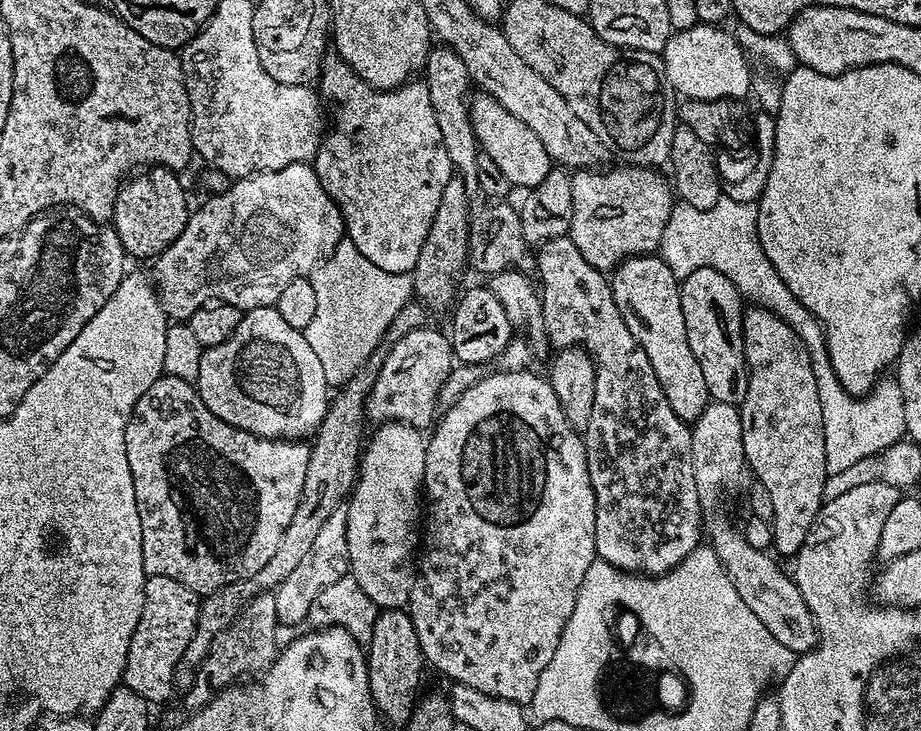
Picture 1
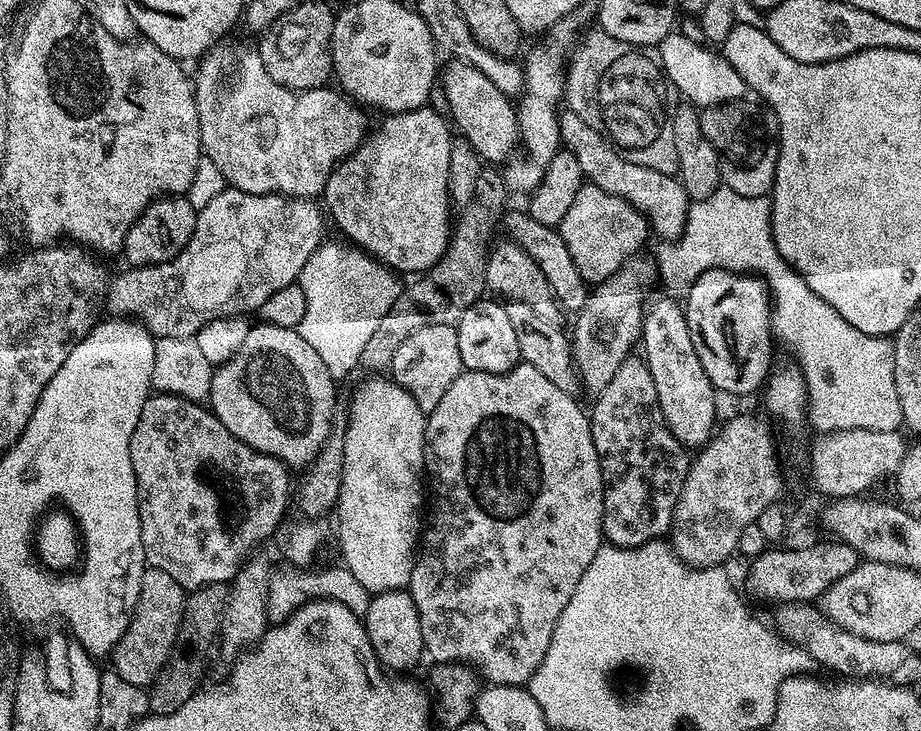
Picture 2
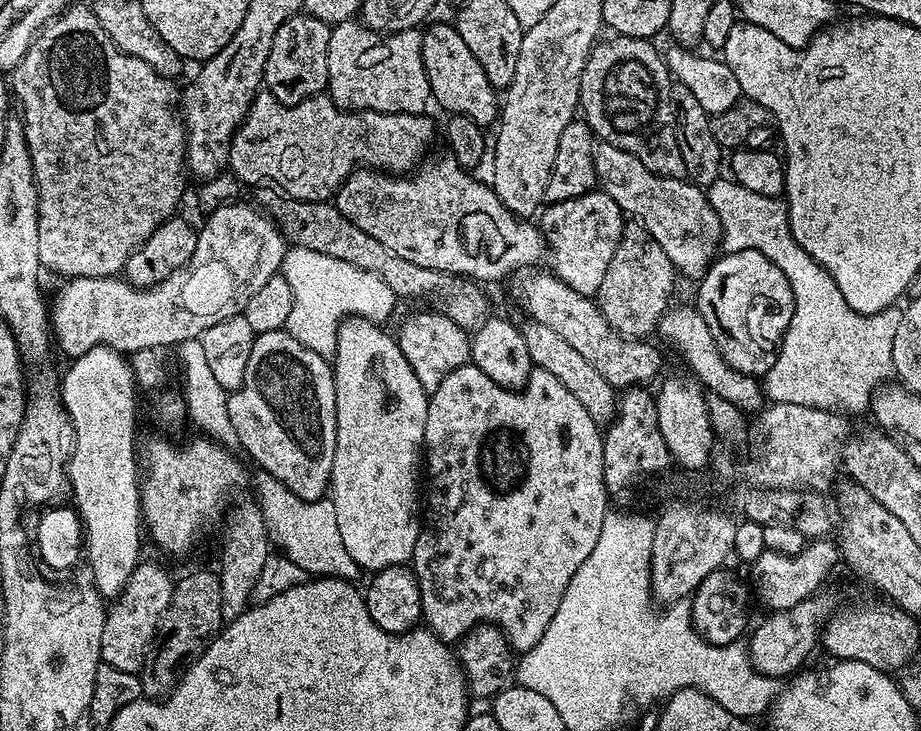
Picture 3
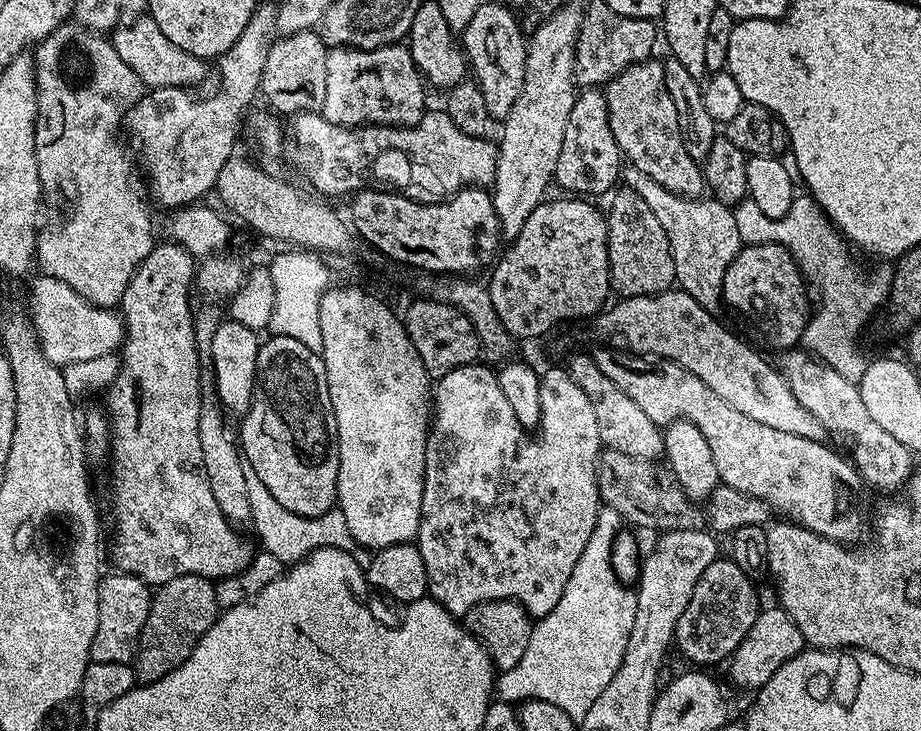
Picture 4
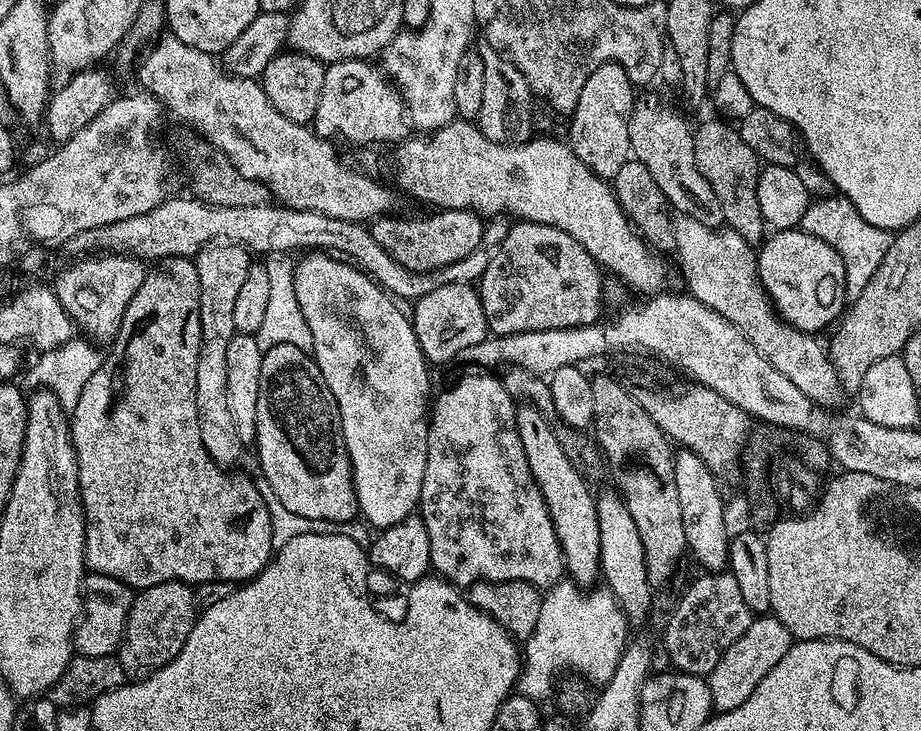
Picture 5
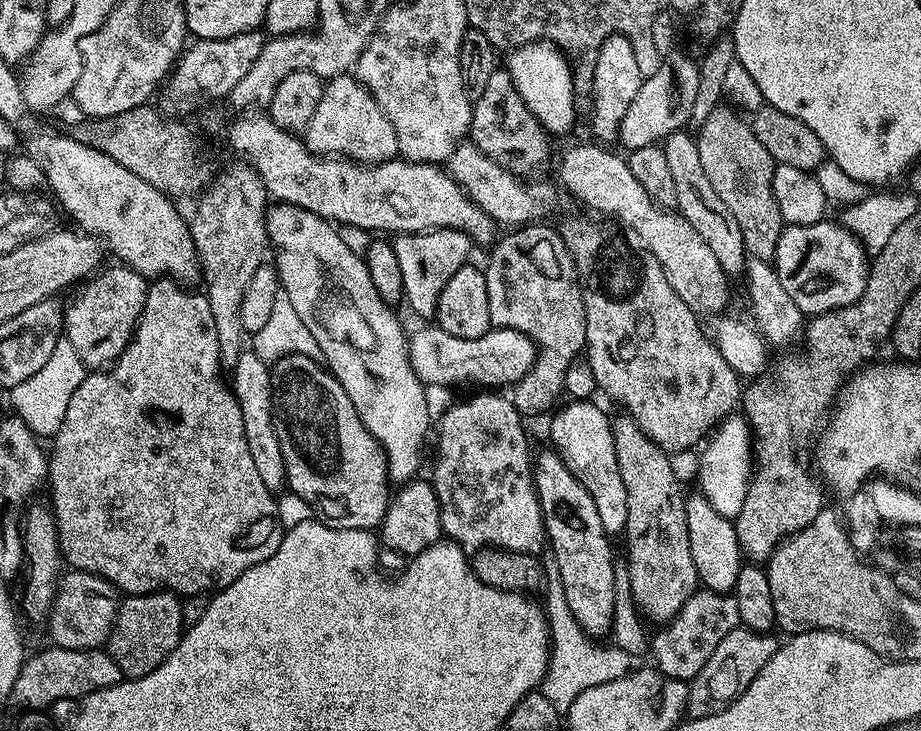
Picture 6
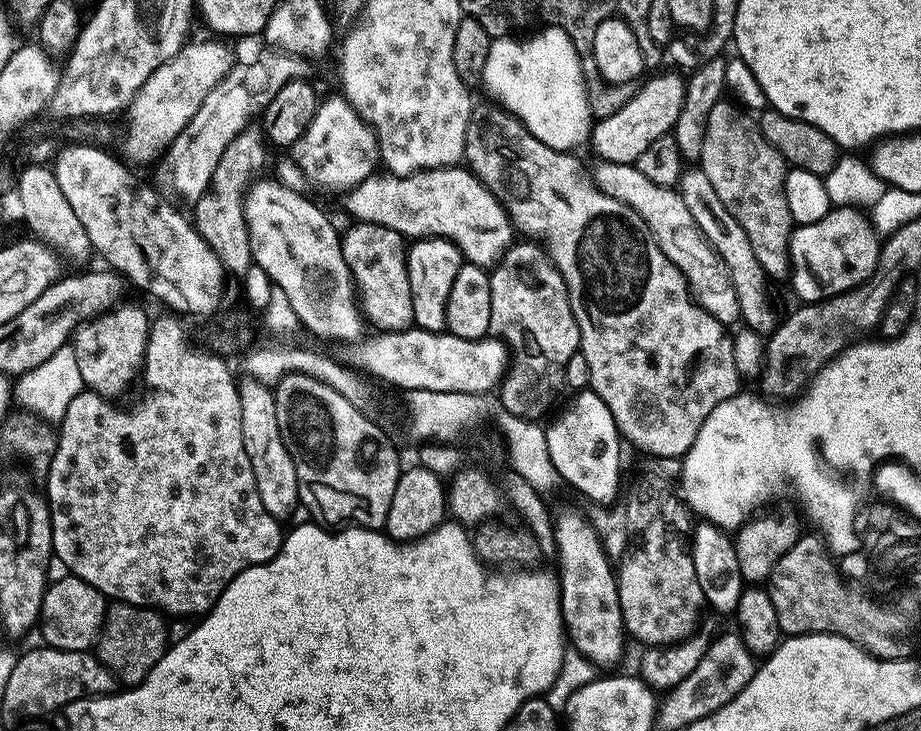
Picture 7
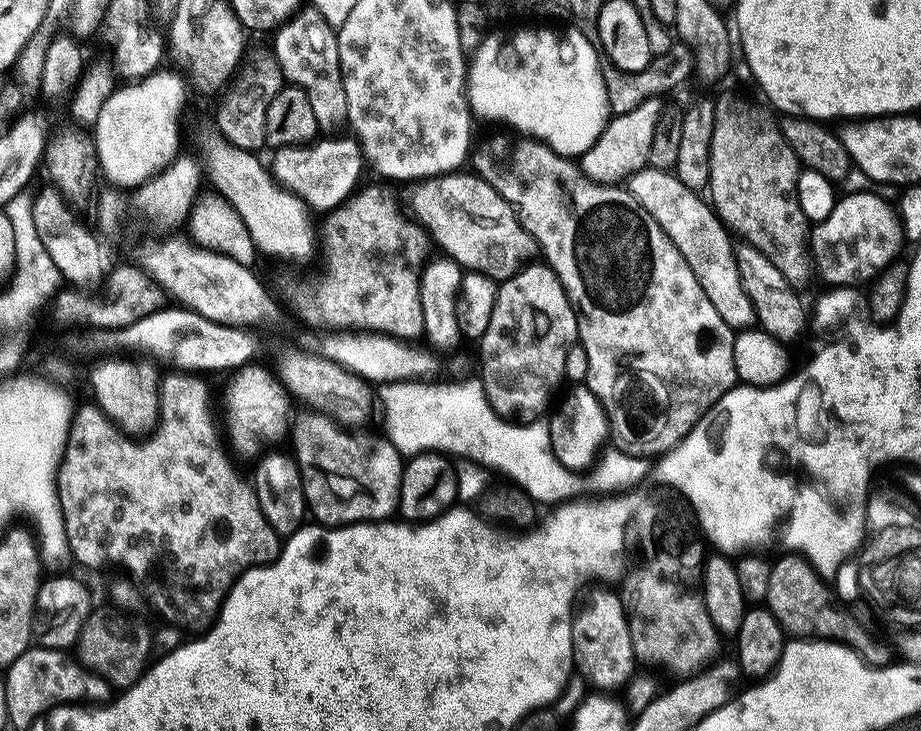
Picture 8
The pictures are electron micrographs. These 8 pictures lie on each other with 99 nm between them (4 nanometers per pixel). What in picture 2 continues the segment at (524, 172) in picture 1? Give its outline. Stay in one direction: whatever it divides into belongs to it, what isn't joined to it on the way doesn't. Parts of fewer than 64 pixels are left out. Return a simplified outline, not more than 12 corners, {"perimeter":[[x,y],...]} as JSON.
{"perimeter":[[473,64],[442,68],[447,115],[481,160],[520,136],[513,101]]}

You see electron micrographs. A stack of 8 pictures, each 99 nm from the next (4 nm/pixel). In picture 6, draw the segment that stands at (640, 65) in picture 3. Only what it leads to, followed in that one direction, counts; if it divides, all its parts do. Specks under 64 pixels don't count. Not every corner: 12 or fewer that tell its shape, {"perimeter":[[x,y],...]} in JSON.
{"perimeter":[[696,136],[662,142],[679,215],[732,278],[746,268],[742,230],[718,198]]}

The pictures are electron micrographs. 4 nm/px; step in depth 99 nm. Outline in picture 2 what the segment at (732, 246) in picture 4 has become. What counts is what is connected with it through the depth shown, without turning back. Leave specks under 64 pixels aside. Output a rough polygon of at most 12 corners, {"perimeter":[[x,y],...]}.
{"perimeter":[[578,114],[560,138],[587,183],[630,202],[661,241],[680,239],[690,199],[676,176],[622,158]]}

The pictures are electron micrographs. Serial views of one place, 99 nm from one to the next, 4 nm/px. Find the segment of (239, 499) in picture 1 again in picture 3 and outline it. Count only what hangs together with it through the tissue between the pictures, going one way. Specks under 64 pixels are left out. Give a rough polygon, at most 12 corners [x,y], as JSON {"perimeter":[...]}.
{"perimeter":[[203,434],[143,441],[140,515],[186,555],[250,472]]}

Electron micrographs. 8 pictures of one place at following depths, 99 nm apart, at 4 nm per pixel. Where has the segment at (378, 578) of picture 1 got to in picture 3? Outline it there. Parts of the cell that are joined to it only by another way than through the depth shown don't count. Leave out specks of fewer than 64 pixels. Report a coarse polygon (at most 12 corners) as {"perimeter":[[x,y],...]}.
{"perimeter":[[336,335],[330,498],[375,574],[420,537],[430,393],[395,335]]}

